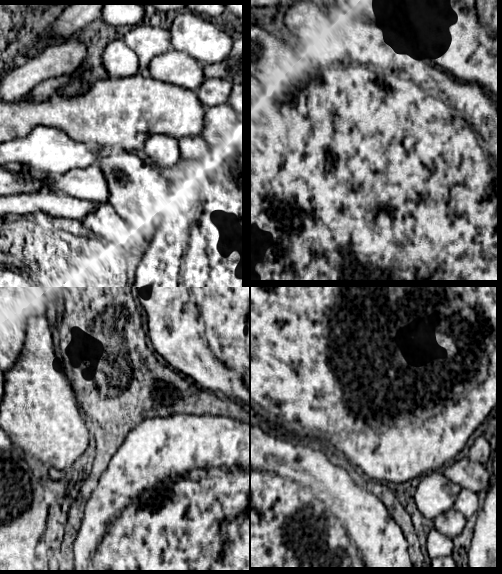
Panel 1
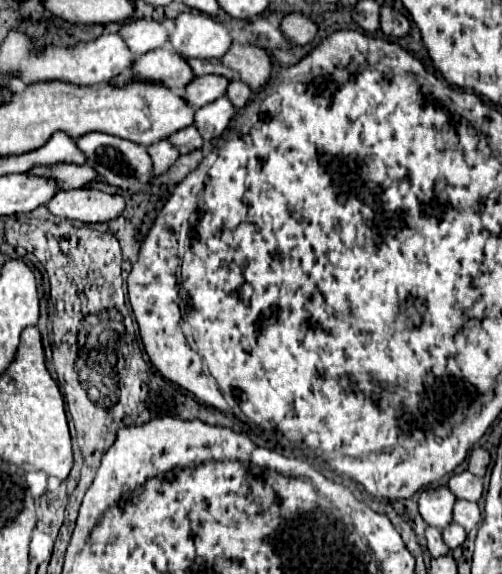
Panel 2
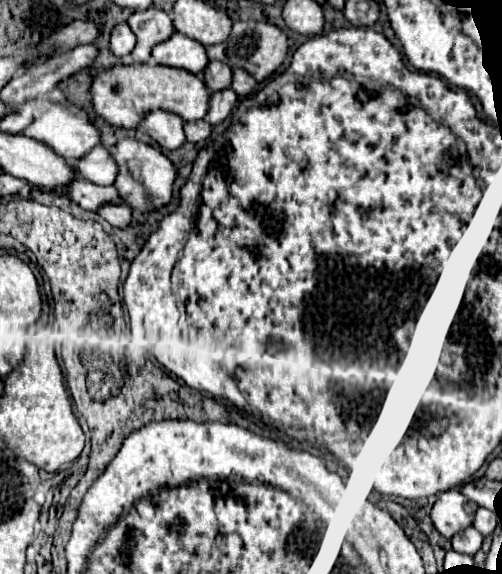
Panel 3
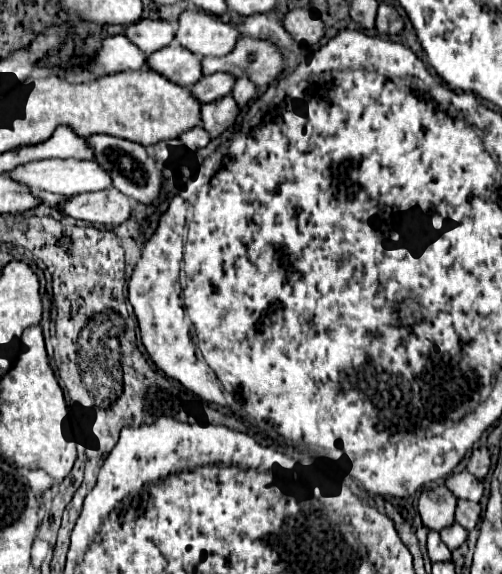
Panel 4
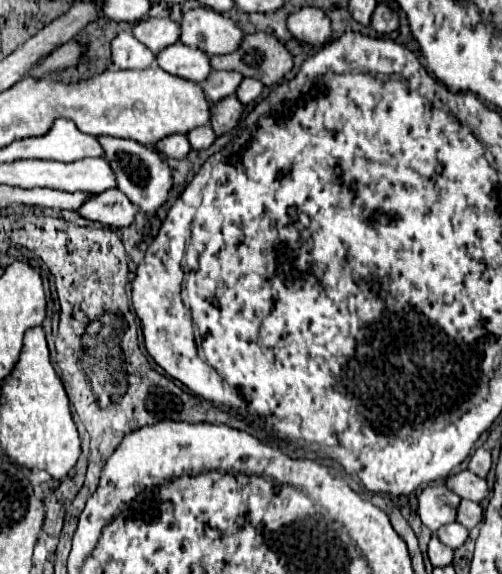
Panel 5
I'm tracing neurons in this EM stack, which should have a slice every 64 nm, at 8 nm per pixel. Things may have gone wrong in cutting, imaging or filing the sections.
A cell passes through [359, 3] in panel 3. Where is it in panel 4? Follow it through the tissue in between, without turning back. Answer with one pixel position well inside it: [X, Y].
[388, 21]

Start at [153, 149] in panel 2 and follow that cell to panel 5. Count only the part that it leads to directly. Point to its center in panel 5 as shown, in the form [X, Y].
[177, 146]

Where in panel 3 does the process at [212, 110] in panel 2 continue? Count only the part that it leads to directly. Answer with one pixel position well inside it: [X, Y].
[220, 107]

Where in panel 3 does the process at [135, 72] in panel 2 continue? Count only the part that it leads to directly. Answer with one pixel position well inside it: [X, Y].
[181, 52]

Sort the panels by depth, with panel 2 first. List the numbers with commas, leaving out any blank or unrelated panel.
2, 4, 5, 1, 3

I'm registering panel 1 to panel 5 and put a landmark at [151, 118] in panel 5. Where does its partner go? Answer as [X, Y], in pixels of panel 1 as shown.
[136, 127]

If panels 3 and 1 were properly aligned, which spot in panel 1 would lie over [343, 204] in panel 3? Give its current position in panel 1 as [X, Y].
[362, 202]

